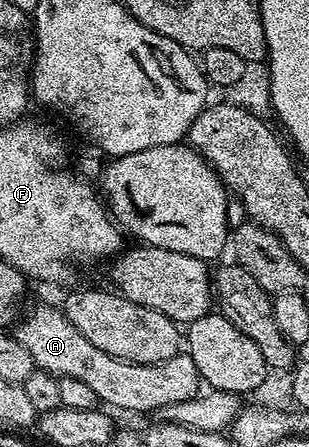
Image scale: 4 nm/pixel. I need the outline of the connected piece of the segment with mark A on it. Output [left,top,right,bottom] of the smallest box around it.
[16,307,200,413]

